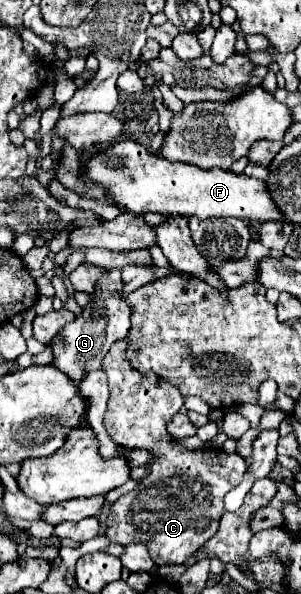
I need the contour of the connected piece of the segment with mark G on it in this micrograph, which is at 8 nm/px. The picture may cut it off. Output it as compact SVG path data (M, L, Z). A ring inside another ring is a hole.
M119 268L107 270L97 282L95 282L95 292L91 294L91 302L83 308L81 314L75 316L73 322L69 322L61 334L63 338L55 338L53 340L53 352L55 352L55 360L53 366L63 370L65 374L69 374L69 378L79 386L81 378L99 368L105 354L109 352L111 344L115 344L119 338L127 336L129 330L129 316L133 312L131 304L127 302L125 296L119 296L119 292L123 290L123 276Z

